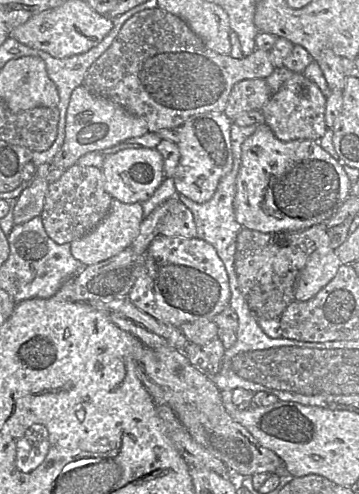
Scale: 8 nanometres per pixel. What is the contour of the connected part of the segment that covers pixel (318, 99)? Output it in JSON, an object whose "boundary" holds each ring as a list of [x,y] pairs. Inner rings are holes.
{"boundary":[[[294,73],[276,93],[272,94],[263,107],[263,123],[268,125],[281,141],[304,139],[318,141],[327,131],[325,124],[326,102],[327,95],[316,83],[305,77],[303,73]]]}

